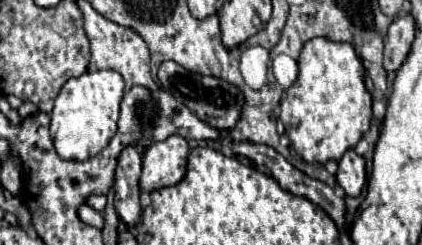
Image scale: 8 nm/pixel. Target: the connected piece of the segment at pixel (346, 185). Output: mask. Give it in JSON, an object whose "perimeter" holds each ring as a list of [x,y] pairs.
{"perimeter":[[[346,151],[338,161],[336,181],[350,197],[358,197],[362,193],[362,187],[366,183],[366,163],[360,155],[356,155],[356,151]]]}

